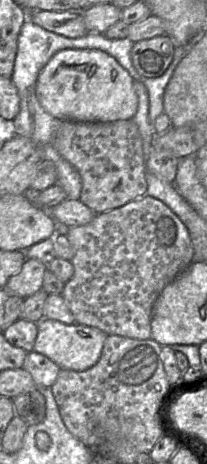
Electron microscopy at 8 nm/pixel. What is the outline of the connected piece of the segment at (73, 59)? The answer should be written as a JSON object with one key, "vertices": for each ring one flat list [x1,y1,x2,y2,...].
{"vertices":[[63,49,41,70,36,96,43,109,58,120,112,122,132,119,138,107,133,78,109,54,97,49]]}

